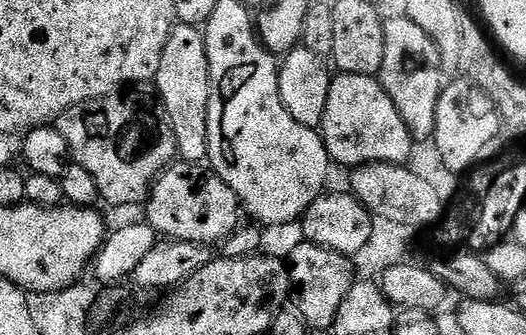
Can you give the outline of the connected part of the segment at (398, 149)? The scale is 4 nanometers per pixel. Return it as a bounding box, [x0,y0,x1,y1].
[319,73,415,167]

